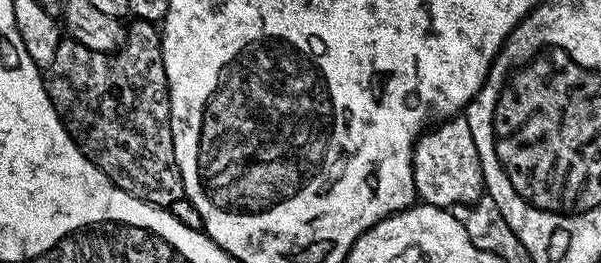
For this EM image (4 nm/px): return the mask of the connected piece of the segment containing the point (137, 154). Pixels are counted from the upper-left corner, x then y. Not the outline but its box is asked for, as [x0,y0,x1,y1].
[44,21,185,208]

